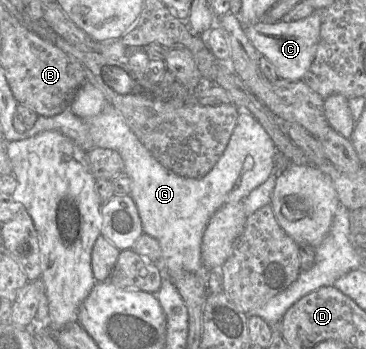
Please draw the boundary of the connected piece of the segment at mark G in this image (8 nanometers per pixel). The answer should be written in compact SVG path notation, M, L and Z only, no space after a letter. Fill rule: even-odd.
M108 104L98 115L87 120L93 147L111 149L119 153L124 163L124 173L131 179L129 195L134 200L143 227L143 233L154 237L162 251L162 266L166 271L189 271L201 275L208 283L209 271L201 257L201 244L204 231L214 213L223 206L243 201L252 190L264 183L274 169L275 146L250 112L241 112L229 142L218 162L211 171L200 179L184 178L163 167L141 143L126 124L121 113Z

